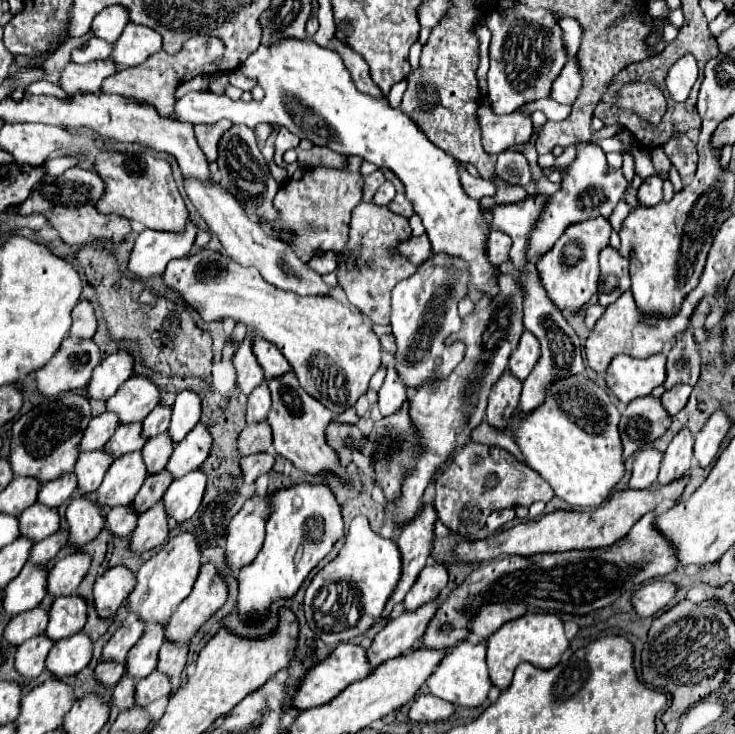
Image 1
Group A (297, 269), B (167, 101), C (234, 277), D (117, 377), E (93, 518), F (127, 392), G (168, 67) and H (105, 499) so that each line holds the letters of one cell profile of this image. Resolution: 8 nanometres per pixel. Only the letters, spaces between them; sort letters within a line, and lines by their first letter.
A
B G
C
D
E
F
H

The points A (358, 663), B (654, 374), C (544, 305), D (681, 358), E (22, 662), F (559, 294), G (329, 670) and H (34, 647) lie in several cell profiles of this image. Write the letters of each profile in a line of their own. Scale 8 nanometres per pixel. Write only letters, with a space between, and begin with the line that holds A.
A G
B
C
D
E H
F

